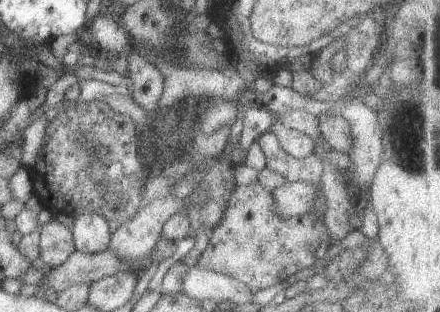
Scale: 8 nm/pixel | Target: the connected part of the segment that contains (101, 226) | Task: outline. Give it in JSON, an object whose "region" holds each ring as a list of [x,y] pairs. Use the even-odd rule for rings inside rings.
{"region":[[[92,211],[75,215],[71,232],[76,250],[90,255],[106,251],[109,248],[112,230],[105,217],[100,217]]]}

